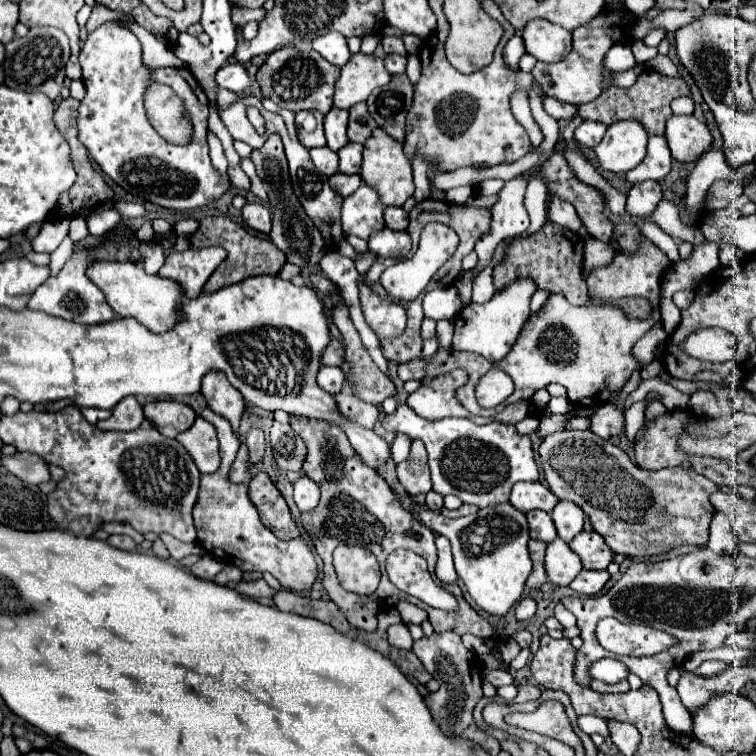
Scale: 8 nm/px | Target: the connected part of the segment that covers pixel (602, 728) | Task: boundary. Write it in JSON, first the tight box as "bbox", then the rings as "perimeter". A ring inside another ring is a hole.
{"bbox":[578,715,610,737],"perimeter":[[[584,715],[584,717],[578,717],[578,725],[588,735],[600,733],[602,737],[610,737],[610,729],[608,729],[606,719],[600,719],[600,717],[594,717],[594,715]]]}

